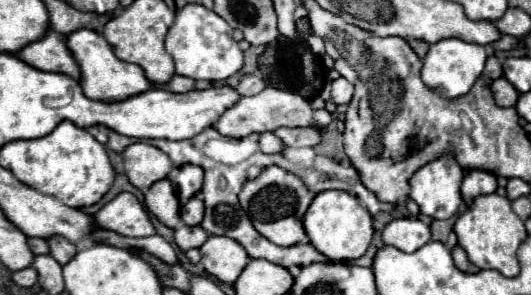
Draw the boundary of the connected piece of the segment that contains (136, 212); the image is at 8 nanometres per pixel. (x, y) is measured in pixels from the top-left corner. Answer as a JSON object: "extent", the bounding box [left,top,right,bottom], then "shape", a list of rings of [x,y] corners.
{"extent":[94,193,156,237],"shape":[[[120,193],[114,197],[94,215],[94,221],[98,227],[126,237],[148,237],[156,233],[148,211],[132,193]]]}

